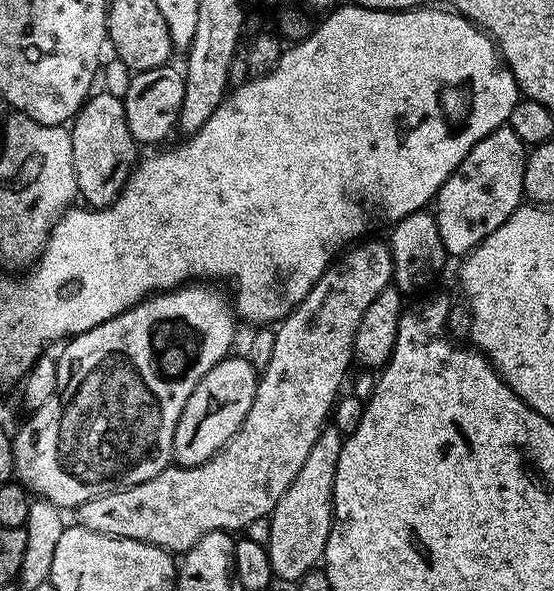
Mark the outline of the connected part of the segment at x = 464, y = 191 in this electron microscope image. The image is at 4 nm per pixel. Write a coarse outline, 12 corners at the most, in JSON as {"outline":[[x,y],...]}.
{"outline":[[481,137],[439,187],[448,256],[466,257],[524,202],[528,144]]}

